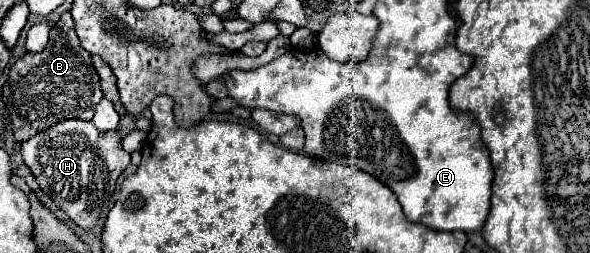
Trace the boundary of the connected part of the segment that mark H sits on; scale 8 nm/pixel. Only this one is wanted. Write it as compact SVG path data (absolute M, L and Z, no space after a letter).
M69 119L21 145L23 163L31 169L43 191L83 229L91 229L101 209L115 193L117 177L131 163L121 147L119 131L99 131L91 121Z

